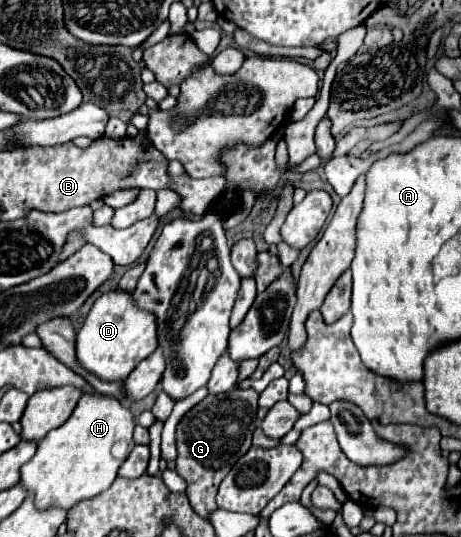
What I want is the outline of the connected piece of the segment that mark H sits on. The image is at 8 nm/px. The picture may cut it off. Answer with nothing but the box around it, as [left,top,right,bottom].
[20,393,134,511]

